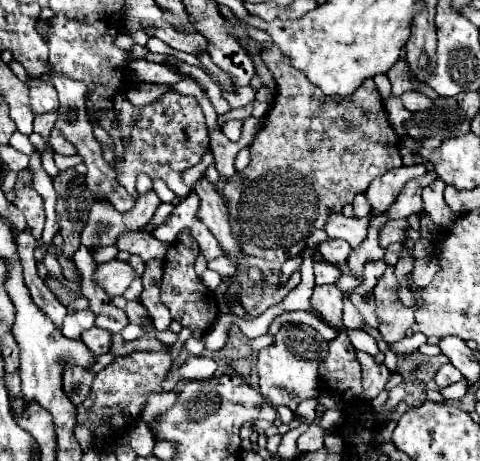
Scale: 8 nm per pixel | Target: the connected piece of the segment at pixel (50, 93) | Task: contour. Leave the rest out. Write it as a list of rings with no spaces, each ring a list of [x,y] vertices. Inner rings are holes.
[[[40,78],[32,80],[32,86],[30,86],[30,106],[32,106],[32,110],[36,114],[54,112],[54,108],[58,108],[56,88],[52,84],[42,82]]]

